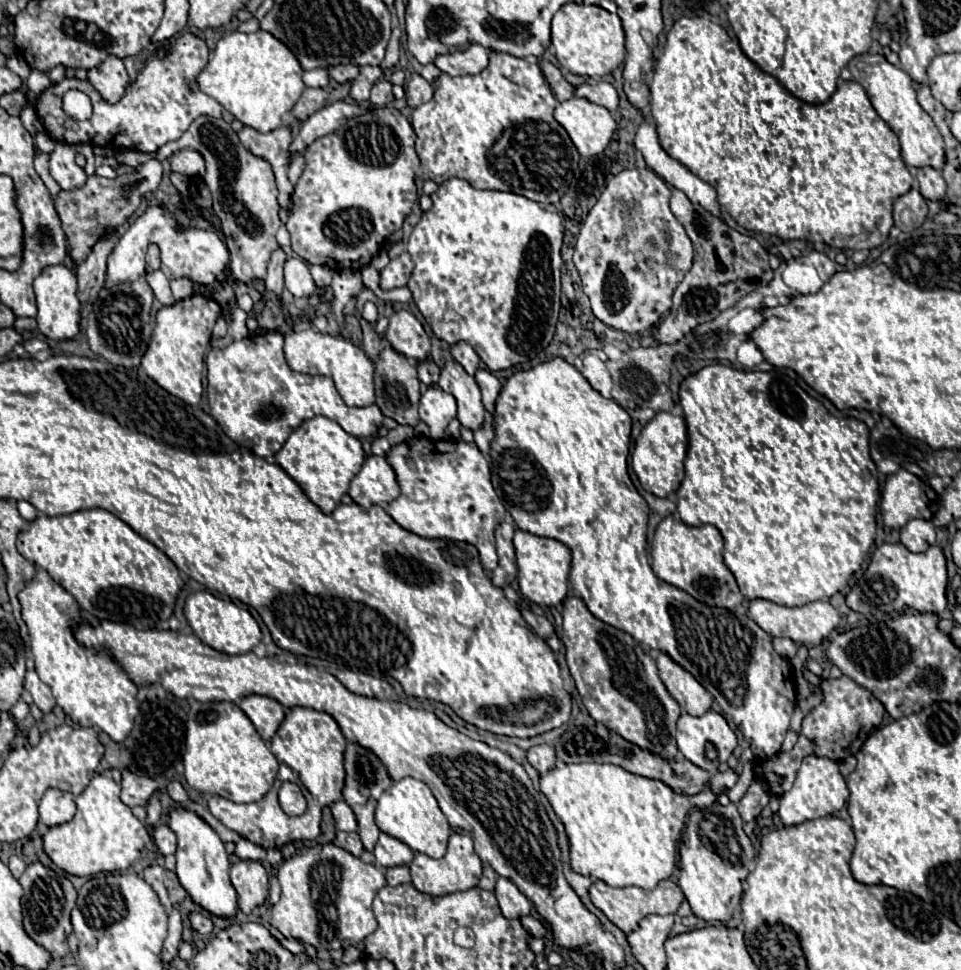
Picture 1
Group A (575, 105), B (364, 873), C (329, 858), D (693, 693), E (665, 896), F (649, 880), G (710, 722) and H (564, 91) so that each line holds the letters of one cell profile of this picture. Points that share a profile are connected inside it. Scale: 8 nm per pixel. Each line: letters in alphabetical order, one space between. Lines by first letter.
A
B C
D
E
F
G
H

